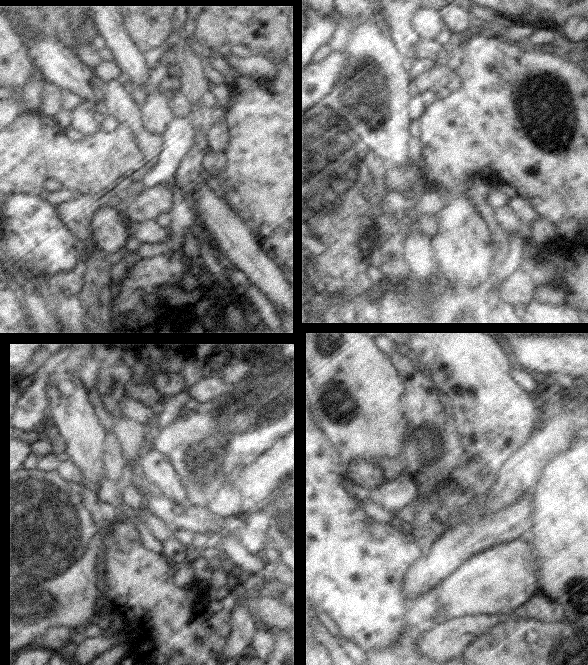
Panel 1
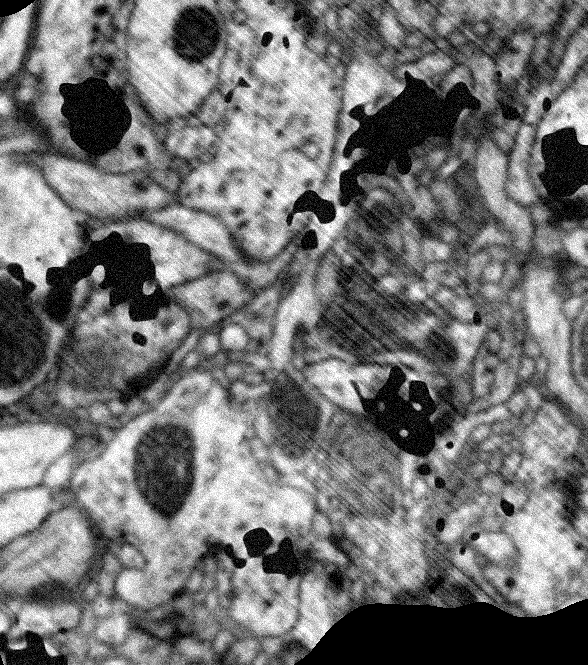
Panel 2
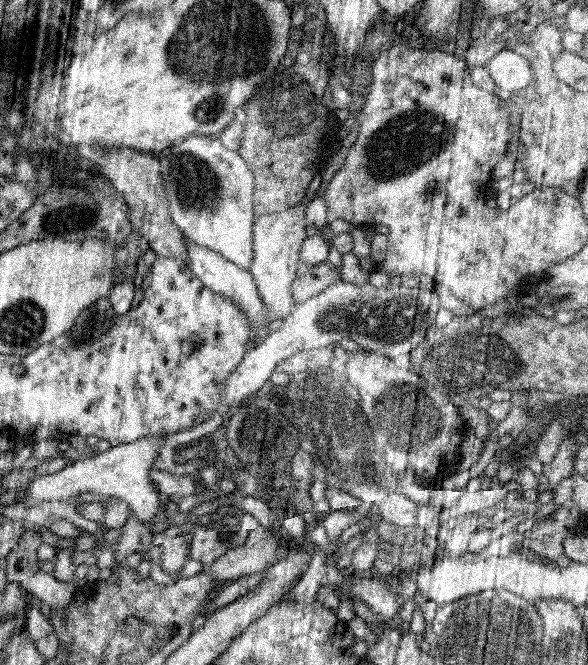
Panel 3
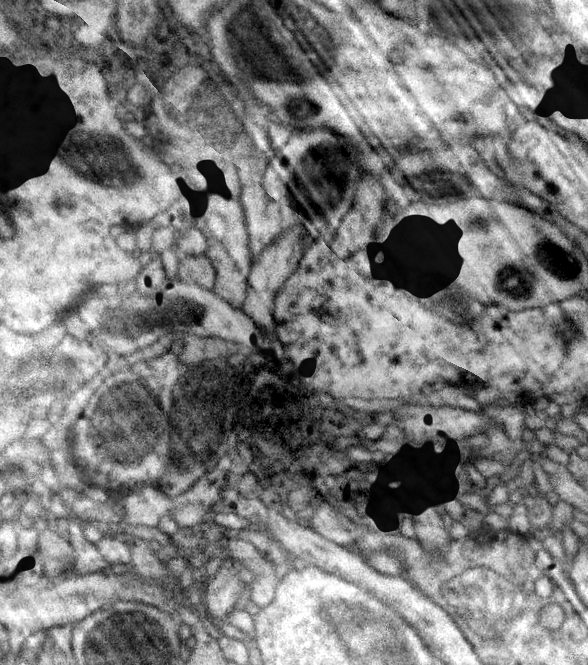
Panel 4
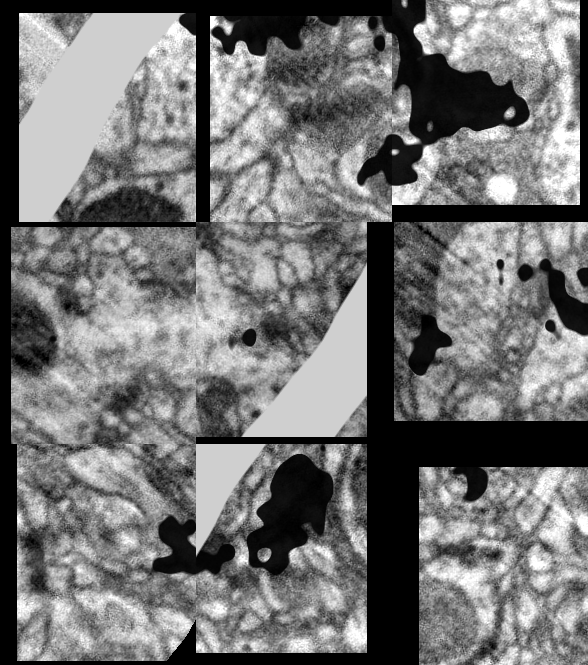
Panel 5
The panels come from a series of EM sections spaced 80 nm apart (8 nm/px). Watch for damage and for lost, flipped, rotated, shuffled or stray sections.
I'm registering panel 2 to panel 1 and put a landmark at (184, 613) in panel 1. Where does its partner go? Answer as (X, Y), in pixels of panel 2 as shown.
(525, 489)

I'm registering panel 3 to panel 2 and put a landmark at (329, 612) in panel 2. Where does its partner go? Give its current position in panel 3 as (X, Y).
(585, 281)

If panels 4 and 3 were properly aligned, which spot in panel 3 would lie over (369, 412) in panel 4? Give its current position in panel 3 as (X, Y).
(167, 452)

